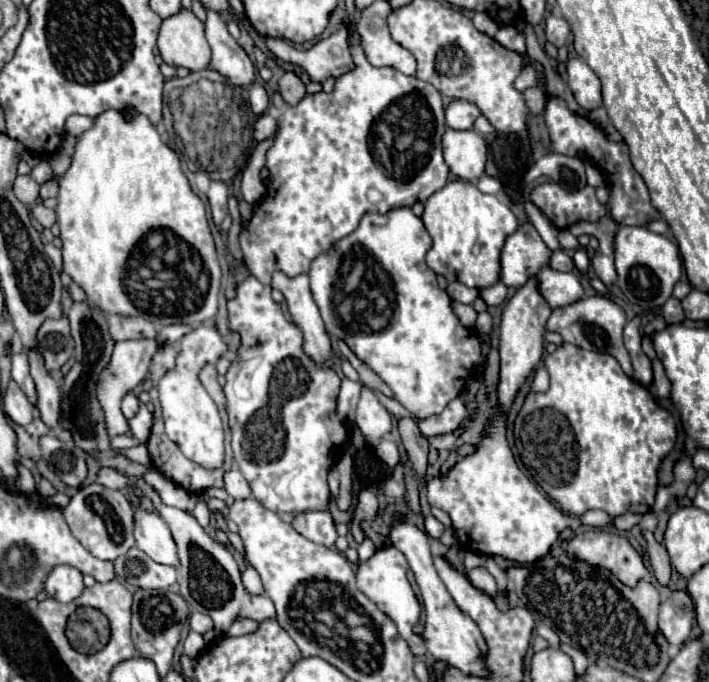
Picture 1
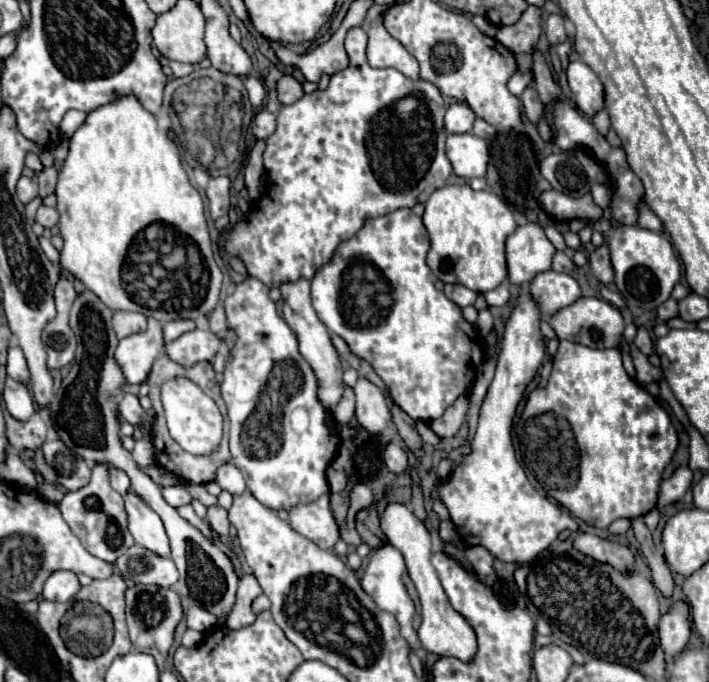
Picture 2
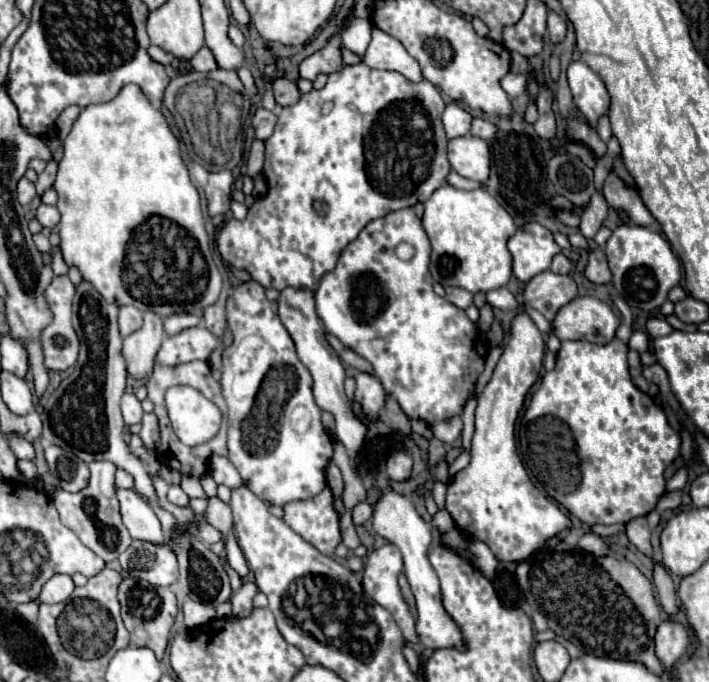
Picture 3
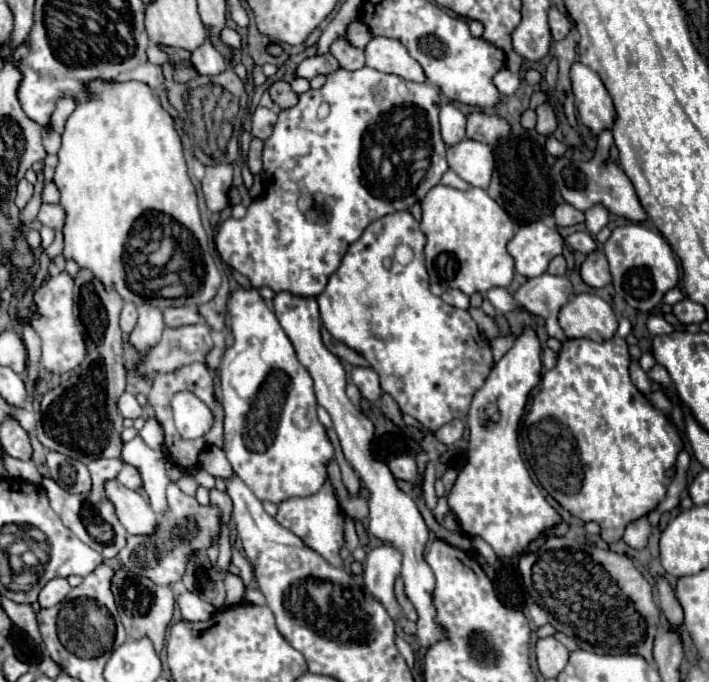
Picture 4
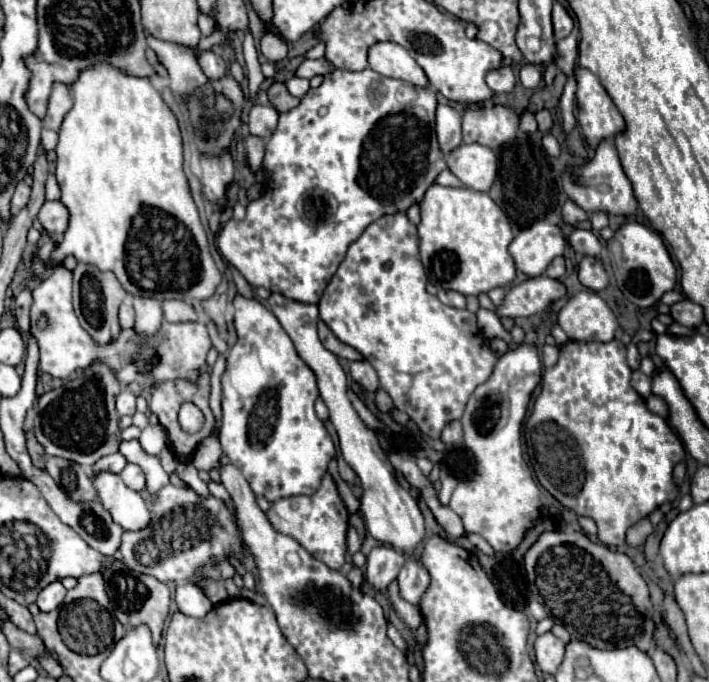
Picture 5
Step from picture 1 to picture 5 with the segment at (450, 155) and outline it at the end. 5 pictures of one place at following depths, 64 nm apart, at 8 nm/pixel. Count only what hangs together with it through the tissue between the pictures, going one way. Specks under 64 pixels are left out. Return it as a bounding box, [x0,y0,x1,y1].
[446,144,496,192]

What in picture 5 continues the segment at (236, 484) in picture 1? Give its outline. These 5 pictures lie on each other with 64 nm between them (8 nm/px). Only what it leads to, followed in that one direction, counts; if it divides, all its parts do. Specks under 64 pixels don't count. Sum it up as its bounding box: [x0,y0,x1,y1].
[192,438,222,472]

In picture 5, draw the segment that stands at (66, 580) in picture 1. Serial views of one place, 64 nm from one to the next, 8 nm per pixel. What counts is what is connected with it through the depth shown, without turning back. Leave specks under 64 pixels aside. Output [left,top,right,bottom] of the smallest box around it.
[36,580,66,612]

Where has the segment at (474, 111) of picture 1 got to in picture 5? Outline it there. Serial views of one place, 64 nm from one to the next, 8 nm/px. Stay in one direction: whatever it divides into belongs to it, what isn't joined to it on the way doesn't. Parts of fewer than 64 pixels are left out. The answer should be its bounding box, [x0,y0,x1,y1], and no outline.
[436,104,462,154]

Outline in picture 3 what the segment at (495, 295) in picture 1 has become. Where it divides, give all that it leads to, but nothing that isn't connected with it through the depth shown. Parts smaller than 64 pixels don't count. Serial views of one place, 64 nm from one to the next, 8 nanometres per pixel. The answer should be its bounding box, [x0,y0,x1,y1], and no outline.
[486,286,516,310]

